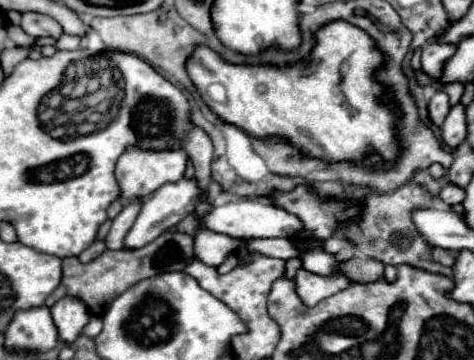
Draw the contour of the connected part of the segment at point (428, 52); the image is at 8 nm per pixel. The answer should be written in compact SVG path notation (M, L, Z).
M438 41L430 43L422 49L422 71L428 73L432 79L438 79L442 73L442 65L450 59L456 51L456 45L442 45Z

